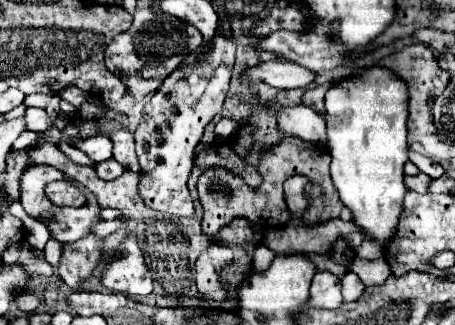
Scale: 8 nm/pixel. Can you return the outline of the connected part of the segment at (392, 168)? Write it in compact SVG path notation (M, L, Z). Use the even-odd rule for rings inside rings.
M368 69L364 75L352 81L342 81L338 87L326 93L326 125L328 125L328 149L332 155L332 181L340 201L352 211L352 223L364 233L364 237L376 241L382 251L386 241L398 231L402 213L404 187L404 163L408 161L406 145L406 117L408 117L408 87L402 79L388 69Z

